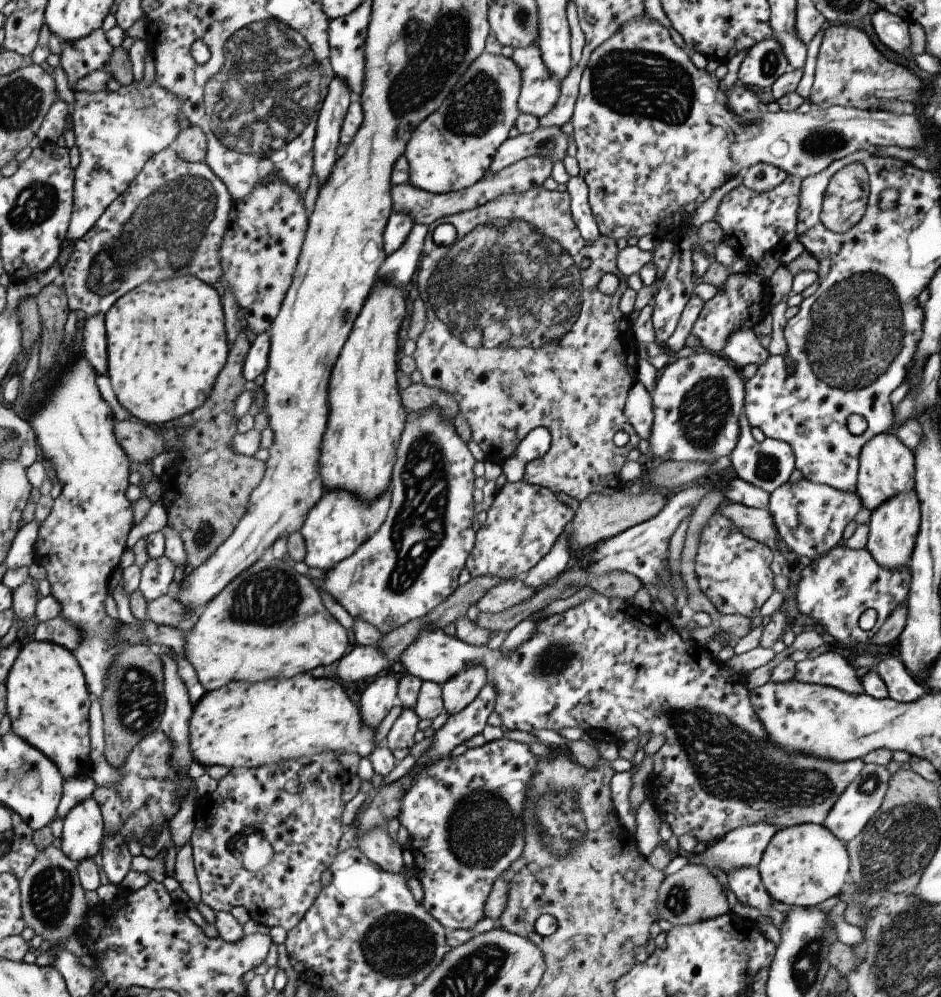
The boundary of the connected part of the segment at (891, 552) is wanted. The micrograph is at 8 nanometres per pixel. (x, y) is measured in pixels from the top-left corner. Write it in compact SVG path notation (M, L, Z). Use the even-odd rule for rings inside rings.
M915 490L902 492L886 500L882 506L878 506L874 512L871 512L869 522L870 532L866 550L870 552L870 556L873 556L882 568L896 570L896 568L908 567L921 523L920 501Z

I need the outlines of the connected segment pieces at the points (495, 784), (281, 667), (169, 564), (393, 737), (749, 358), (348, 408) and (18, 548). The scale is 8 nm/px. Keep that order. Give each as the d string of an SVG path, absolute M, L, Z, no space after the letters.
M502 736L426 766L413 778L412 788L402 798L398 820L410 832L411 843L407 849L413 856L415 876L423 886L421 904L446 930L472 931L484 917L484 904L494 881L520 858L526 838L522 810L536 766L538 757L527 744Z
M262 558L236 576L199 611L196 626L185 632L188 644L184 646L184 656L196 670L204 690L210 692L232 681L292 678L296 674L310 672L316 666L337 663L348 651L346 630L326 609L318 588L308 576L298 573L291 561Z
M166 555L160 558L149 558L141 569L139 589L147 601L165 595L172 580L176 580L176 576L179 575L179 569Z
M403 708L400 716L385 737L387 747L398 762L410 754L414 746L414 733L418 730L420 718L412 708Z
M746 328L732 332L723 350L724 357L739 369L746 364L762 366L769 355L767 347L756 337L753 329L746 330Z
M375 280L375 284L370 292L368 300L364 303L361 311L358 313L354 323L354 330L350 331L342 352L332 368L332 376L330 376L330 384L328 384L328 400L330 400L330 414L328 415L328 426L326 426L326 432L324 432L324 438L322 438L322 450L320 451L320 474L322 476L322 482L324 482L325 490L346 490L346 492L354 492L354 496L362 496L362 500L378 500L378 496L382 496L384 492L388 492L390 484L392 482L392 472L394 470L394 462L396 462L396 452L398 448L398 442L400 442L400 436L404 432L407 418L409 413L405 410L402 404L402 398L400 398L400 388L397 382L396 372L399 367L397 366L397 354L398 354L398 335L404 316L406 316L406 296L401 288L396 288L394 284L386 284L386 280L382 280L384 284L376 284L378 280Z
M32 519L32 522L23 524L16 533L12 546L6 556L5 564L7 570L14 568L29 567L36 562L36 543L38 540L38 522Z

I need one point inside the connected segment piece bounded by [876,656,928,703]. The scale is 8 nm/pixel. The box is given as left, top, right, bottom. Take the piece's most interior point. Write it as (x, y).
(902, 687)

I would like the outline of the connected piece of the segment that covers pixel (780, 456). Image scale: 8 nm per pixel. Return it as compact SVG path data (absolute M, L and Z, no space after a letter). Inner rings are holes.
M740 414L740 436L736 448L729 454L735 476L738 476L754 486L763 488L768 494L775 488L786 484L794 470L796 470L796 458L790 448L790 444L766 437L762 442L757 442L752 436L752 426L746 418L746 414Z

